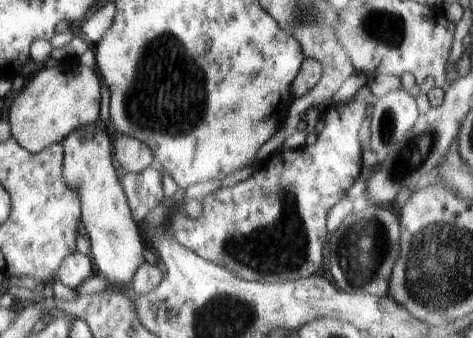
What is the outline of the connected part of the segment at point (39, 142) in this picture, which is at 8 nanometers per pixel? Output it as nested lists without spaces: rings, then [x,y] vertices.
[[[78,57],[64,58],[58,62],[47,62],[31,75],[24,84],[22,92],[16,96],[10,108],[9,126],[11,136],[17,144],[30,153],[38,153],[54,144],[64,142],[82,126],[91,126],[96,122],[100,112],[100,80],[92,68],[83,66]]]

